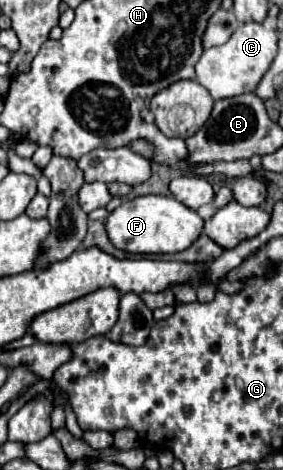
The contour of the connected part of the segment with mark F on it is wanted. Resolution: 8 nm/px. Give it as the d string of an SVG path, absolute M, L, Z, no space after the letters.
M139 196L115 208L105 222L111 244L129 254L175 254L189 248L203 232L199 214L171 196Z

